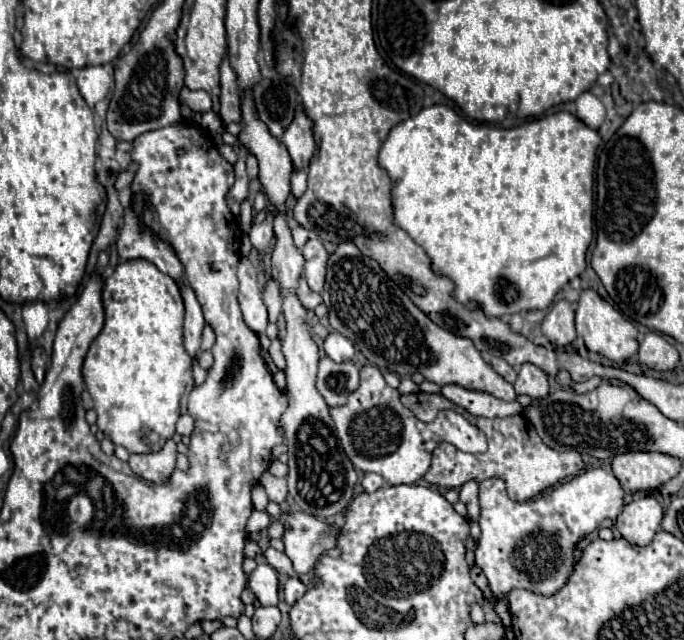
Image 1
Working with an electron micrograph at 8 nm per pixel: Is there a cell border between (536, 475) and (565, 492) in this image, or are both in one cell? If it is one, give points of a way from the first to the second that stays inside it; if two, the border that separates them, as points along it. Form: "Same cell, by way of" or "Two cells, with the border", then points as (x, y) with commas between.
Two cells, with the border (505, 483), (509, 499), (516, 502), (525, 502), (535, 498), (538, 494), (549, 491), (549, 489), (560, 484), (560, 482), (577, 476), (588, 467)

